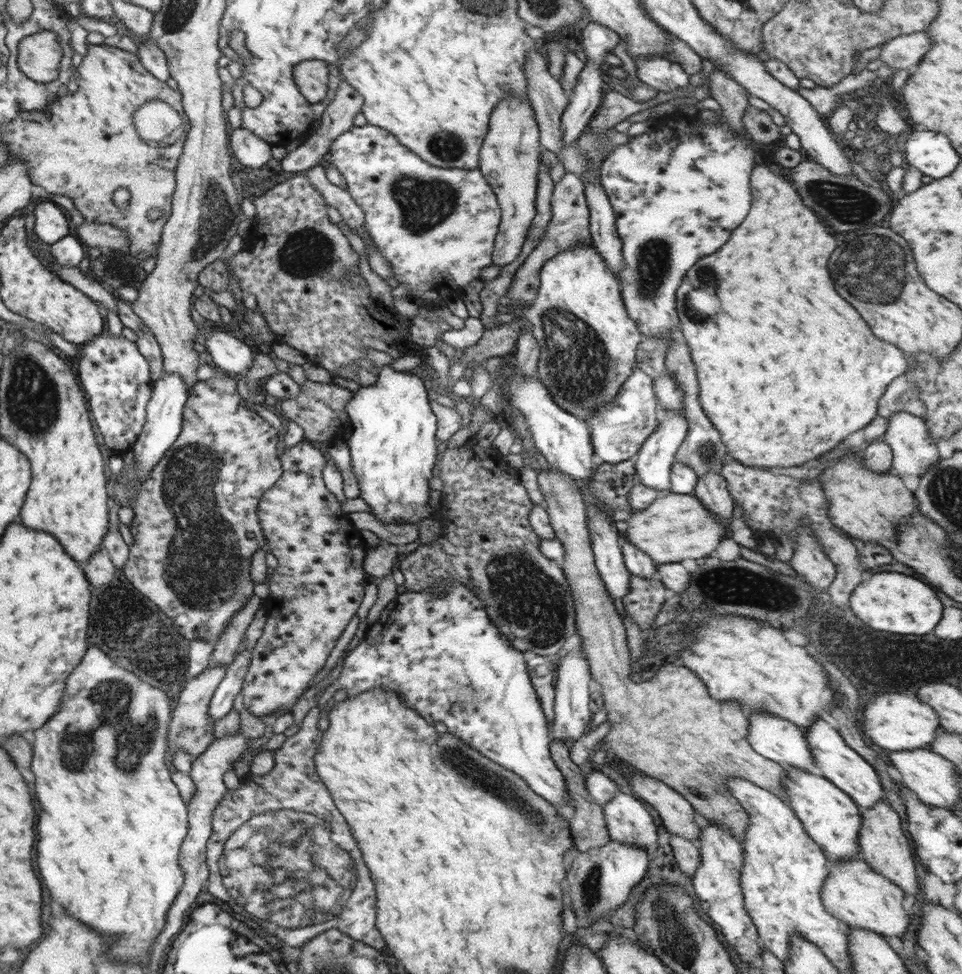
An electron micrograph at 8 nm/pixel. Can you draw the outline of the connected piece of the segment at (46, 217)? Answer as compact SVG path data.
M41 199L32 212L35 216L34 232L47 245L58 242L70 232L70 224L60 206L50 199Z

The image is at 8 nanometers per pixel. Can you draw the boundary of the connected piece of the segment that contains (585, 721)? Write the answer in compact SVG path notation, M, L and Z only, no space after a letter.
M583 646L579 652L568 652L559 659L556 673L553 736L556 739L562 739L570 748L575 743L575 740L584 736L586 726L592 722L590 721L591 711L596 707L588 693L588 684L592 682L591 670L589 669Z

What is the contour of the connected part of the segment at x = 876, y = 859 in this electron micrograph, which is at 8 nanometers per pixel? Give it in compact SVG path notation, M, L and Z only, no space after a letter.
M884 801L877 802L870 808L860 809L862 822L859 830L859 842L863 862L872 867L874 872L896 884L902 892L916 898L917 894L922 891L922 884L920 878L918 880L916 876L915 858L910 849L910 842L902 831L900 816Z

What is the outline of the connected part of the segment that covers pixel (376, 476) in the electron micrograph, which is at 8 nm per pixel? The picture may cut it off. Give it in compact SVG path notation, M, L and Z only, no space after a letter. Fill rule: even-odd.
M390 365L384 366L382 370L377 370L377 379L371 386L361 386L357 392L353 393L352 399L346 404L346 411L349 416L349 420L352 424L352 434L348 440L349 451L352 459L352 472L356 475L361 488L361 496L366 504L370 507L372 515L374 515L379 521L384 524L396 524L396 520L403 520L401 524L414 524L417 528L418 522L425 518L432 518L434 514L434 508L431 508L428 504L430 496L430 485L428 480L433 477L438 465L438 456L441 453L441 447L438 446L437 438L435 437L438 424L437 416L430 407L429 400L427 398L427 390L429 386L423 380L421 376L416 374L410 374L409 371L398 372Z

